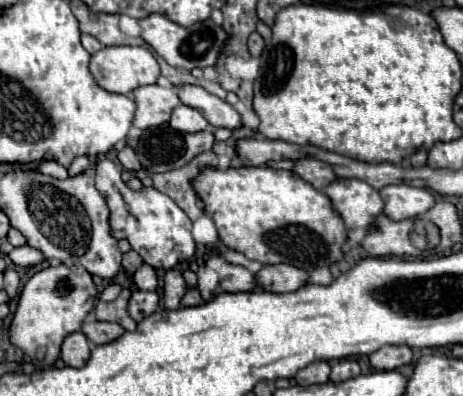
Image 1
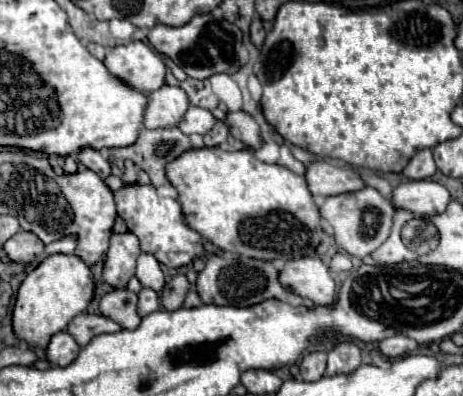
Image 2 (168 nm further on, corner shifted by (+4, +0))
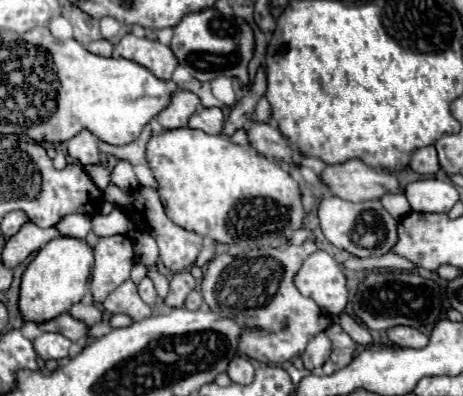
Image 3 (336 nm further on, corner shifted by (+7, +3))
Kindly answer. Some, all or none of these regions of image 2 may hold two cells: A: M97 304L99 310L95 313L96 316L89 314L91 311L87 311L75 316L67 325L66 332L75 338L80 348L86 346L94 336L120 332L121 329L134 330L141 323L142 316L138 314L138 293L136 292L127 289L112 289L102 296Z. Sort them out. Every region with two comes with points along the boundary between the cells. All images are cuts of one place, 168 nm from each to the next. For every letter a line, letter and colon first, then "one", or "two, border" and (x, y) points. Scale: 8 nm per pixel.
A: two, border (98, 313), (110, 317), (122, 328)

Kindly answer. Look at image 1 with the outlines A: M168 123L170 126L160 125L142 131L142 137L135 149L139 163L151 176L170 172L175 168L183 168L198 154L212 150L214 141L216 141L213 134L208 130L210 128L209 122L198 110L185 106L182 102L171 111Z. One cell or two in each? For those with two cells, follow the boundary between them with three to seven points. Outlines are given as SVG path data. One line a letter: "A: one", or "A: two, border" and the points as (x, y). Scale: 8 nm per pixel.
A: two, border (170, 127), (184, 132), (207, 130)

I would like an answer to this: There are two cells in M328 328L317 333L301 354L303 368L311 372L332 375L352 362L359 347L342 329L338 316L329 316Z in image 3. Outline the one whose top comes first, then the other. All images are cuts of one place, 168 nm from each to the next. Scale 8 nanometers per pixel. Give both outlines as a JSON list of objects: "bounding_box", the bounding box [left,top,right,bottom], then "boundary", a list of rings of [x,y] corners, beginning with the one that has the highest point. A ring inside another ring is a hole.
[{"bounding_box":[320,316,359,375],"boundary":[[[329,316],[329,319],[330,323],[328,328],[323,333],[330,340],[331,354],[321,369],[320,374],[324,375],[332,375],[335,371],[349,365],[352,359],[354,359],[355,354],[359,351],[357,343],[342,329],[338,316]]]},{"bounding_box":[301,333,331,373],"boundary":[[[317,333],[301,354],[303,368],[320,373],[324,363],[330,358],[331,344],[326,334]]]}]

